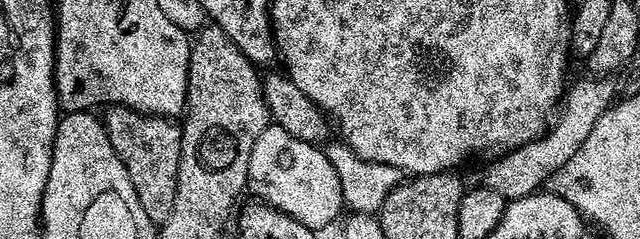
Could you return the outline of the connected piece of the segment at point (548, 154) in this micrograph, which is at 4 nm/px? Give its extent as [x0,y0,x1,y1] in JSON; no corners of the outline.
[470,76,615,202]

